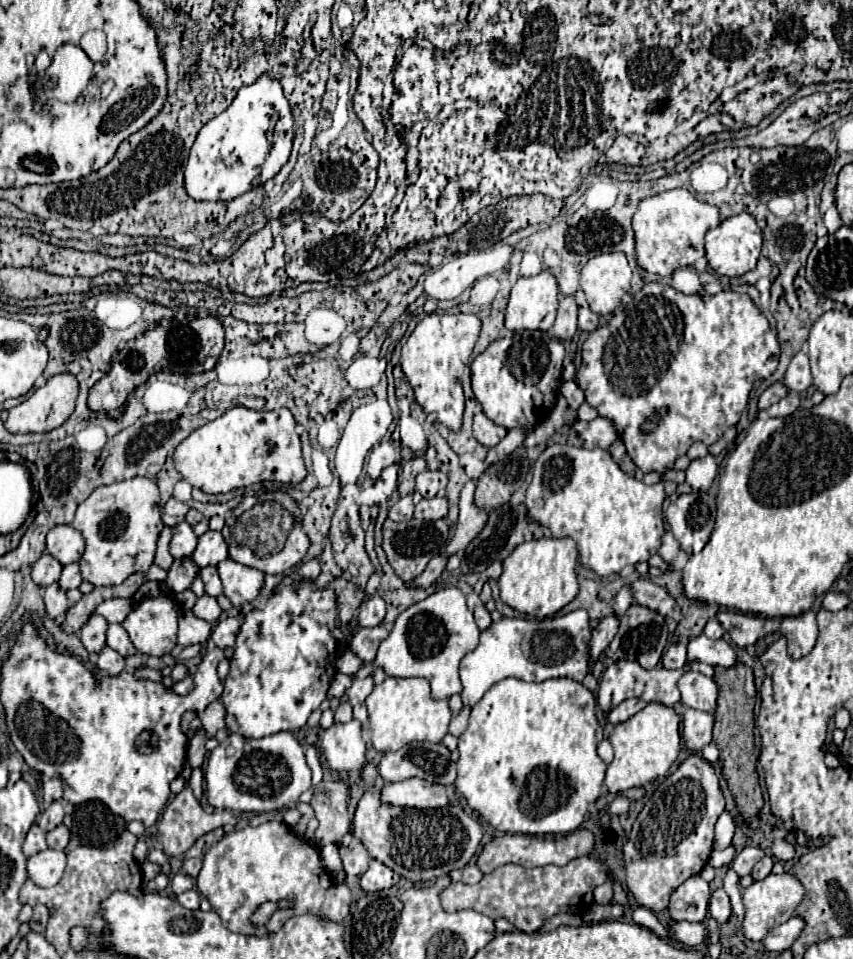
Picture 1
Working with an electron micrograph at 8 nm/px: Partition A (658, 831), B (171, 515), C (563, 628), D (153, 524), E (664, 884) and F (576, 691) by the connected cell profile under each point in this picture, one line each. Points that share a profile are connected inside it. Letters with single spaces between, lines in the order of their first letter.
A E
B
C
D
F

